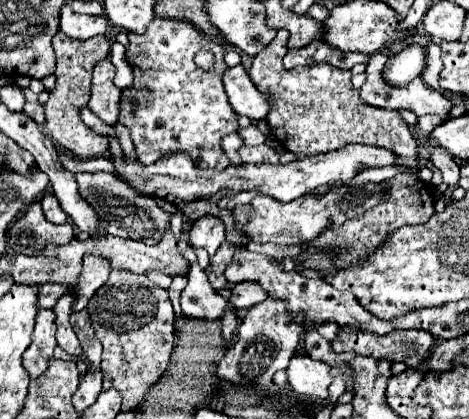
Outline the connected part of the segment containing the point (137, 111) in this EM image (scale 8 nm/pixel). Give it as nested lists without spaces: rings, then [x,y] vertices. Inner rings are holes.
[[[156,17],[148,25],[144,35],[128,33],[128,37],[130,37],[130,43],[126,47],[126,61],[134,71],[134,85],[122,89],[124,111],[120,111],[120,123],[130,129],[137,159],[144,165],[152,165],[164,155],[182,151],[182,153],[188,153],[200,169],[208,167],[208,169],[224,171],[228,167],[228,157],[224,155],[220,141],[224,135],[238,131],[238,115],[232,111],[228,103],[228,95],[222,85],[222,75],[228,69],[228,65],[224,63],[226,45],[220,45],[212,41],[210,37],[202,35],[192,23],[178,21],[178,19],[162,19],[162,17]],[[200,49],[210,49],[214,53],[216,57],[214,69],[204,71],[196,67],[194,55]]]

